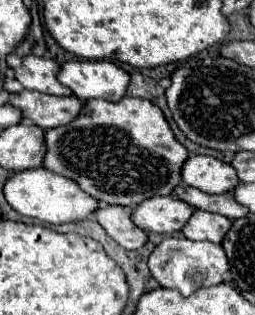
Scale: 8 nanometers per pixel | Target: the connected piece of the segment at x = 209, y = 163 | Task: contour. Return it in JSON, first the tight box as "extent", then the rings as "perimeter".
{"extent":[183,155,239,193],"perimeter":[[[191,155],[185,165],[183,165],[183,181],[187,185],[193,185],[201,189],[203,193],[231,193],[239,185],[237,171],[215,159],[215,157],[205,157],[205,155]]]}

